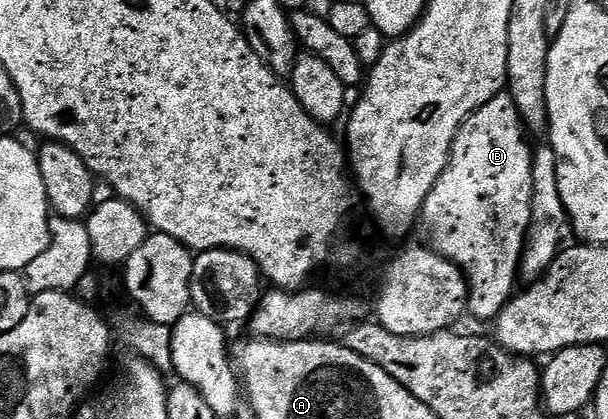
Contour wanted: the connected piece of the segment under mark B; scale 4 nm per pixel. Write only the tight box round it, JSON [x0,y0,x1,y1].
[422,94,532,321]

